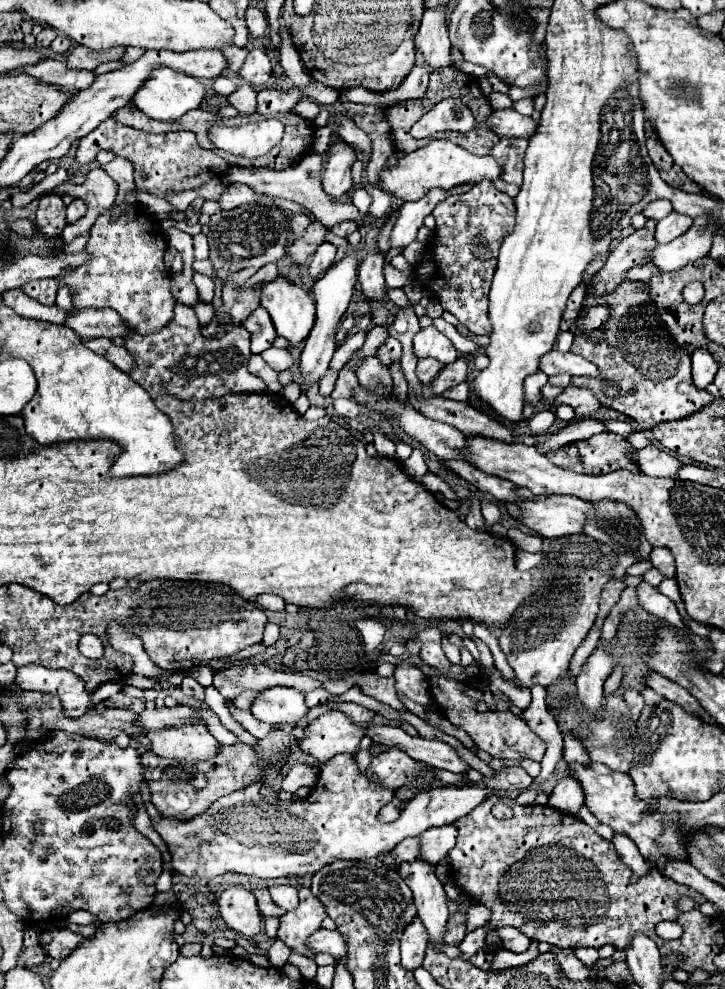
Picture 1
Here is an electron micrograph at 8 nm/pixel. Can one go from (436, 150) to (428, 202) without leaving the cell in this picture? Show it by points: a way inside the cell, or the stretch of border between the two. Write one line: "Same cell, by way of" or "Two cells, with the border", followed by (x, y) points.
Two cells, with the border (405, 203), (420, 200), (420, 198), (423, 198), (428, 192), (436, 188), (450, 191), (452, 188), (473, 183)

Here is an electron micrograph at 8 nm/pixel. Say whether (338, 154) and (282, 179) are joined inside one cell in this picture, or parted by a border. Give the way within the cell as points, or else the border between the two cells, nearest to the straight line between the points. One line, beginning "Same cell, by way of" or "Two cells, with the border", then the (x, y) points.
Two cells, with the border (325, 156), (325, 170), (321, 179), (322, 190), (325, 192), (325, 195), (329, 195), (334, 200), (344, 200)

